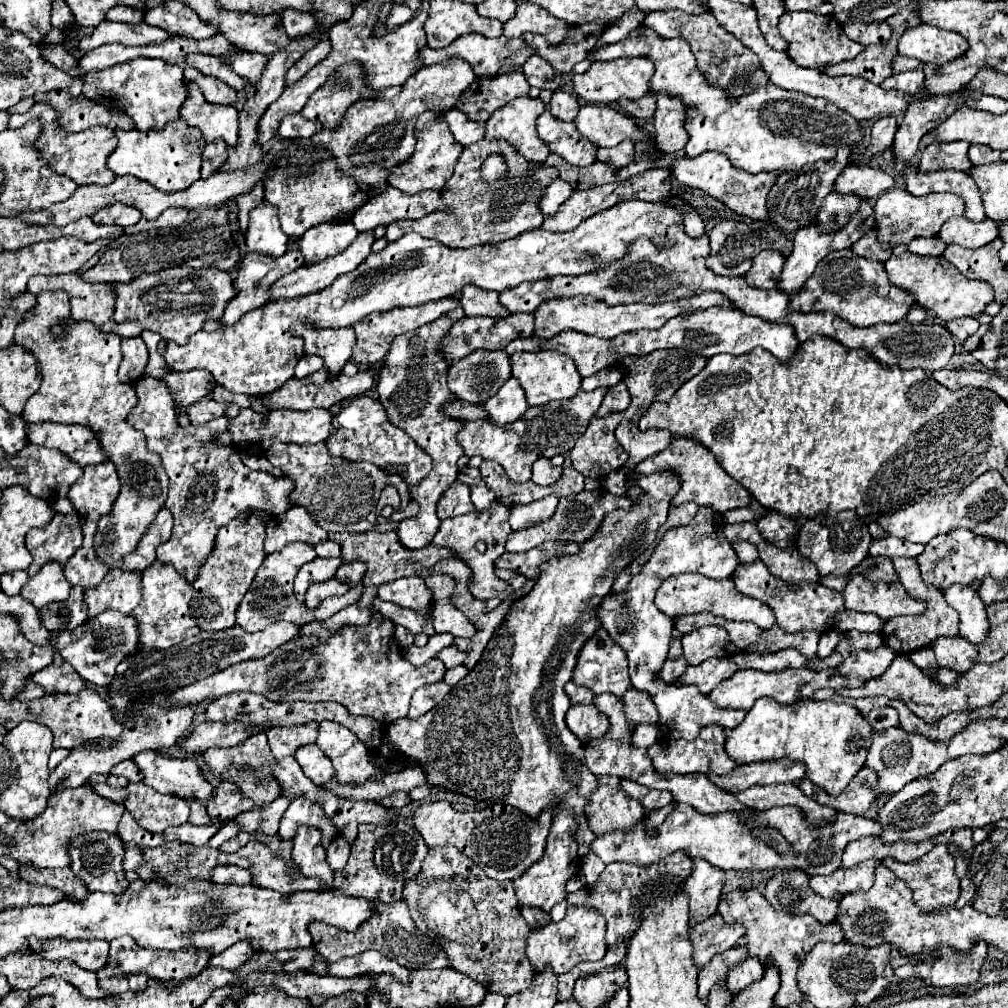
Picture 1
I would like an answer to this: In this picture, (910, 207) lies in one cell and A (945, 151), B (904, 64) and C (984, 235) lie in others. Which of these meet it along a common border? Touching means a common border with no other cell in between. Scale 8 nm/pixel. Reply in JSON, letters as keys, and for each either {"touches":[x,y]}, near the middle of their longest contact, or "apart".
{"A":"apart","B":"apart","C":{"touches":[946,220]}}

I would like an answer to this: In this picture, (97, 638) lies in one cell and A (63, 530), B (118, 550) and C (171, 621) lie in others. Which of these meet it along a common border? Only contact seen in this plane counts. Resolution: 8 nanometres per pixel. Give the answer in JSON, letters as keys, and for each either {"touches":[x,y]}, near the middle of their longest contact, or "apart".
{"A":"apart","B":"apart","C":{"touches":[138,630]}}

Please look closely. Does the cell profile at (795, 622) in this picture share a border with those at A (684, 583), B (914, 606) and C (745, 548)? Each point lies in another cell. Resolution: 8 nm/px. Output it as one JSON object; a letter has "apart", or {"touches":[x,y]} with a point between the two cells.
{"A":{"touches":[755,598]},"B":{"touches":[843,600]},"C":{"touches":[748,562]}}

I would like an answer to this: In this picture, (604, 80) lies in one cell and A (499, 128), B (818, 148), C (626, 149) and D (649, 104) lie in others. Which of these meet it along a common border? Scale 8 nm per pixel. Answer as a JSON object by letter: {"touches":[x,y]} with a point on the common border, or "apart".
{"A":"apart","B":{"touches":[631,57]},"C":"apart","D":{"touches":[632,99]}}

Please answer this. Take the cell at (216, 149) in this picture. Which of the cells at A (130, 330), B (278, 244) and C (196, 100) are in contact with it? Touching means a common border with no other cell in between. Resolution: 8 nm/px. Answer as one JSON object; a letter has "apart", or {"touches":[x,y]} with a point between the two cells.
{"A":"apart","B":"apart","C":{"touches":[219,138]}}

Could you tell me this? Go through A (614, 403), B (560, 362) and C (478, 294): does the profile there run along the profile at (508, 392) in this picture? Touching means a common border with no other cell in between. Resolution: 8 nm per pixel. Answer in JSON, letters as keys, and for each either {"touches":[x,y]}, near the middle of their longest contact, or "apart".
{"A":"apart","B":{"touches":[521,388]},"C":"apart"}

